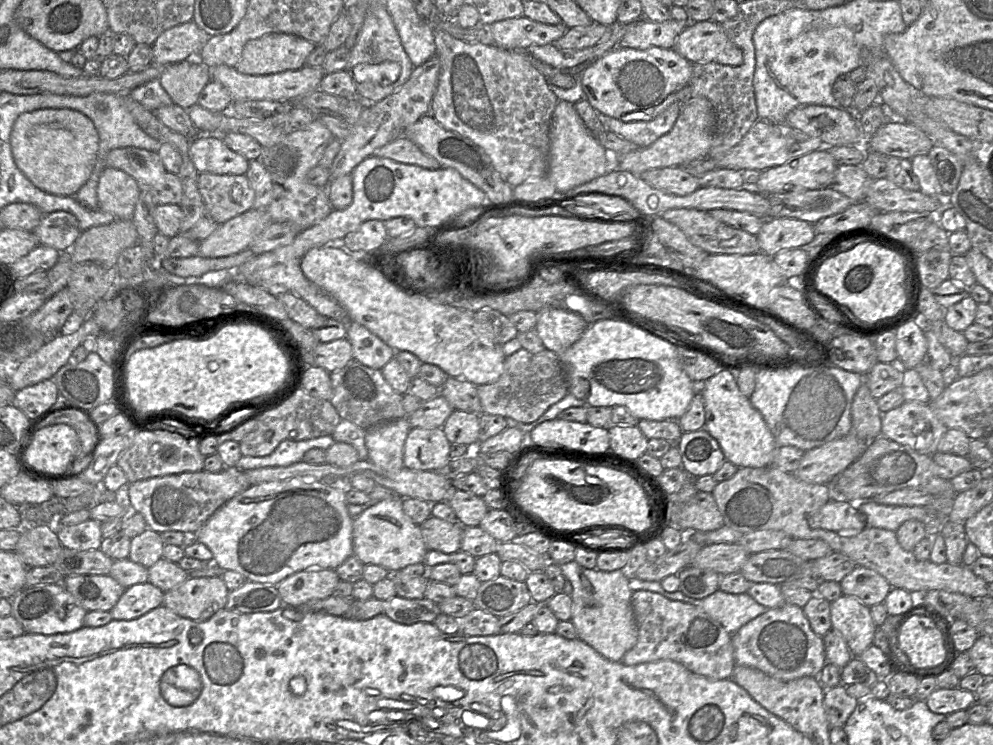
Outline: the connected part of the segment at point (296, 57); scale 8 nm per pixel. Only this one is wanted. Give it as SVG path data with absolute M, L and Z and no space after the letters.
M273 33L248 41L235 68L242 74L268 75L305 66L316 45L302 37Z

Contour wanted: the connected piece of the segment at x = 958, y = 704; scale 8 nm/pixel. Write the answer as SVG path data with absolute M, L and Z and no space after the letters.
M960 687L937 688L926 699L926 704L933 713L943 715L949 715L959 710L968 710L976 702L975 693Z

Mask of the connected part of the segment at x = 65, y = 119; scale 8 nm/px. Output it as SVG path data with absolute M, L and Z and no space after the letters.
M42 108L22 113L15 120L10 145L20 171L40 190L74 196L95 166L99 136L90 118L69 108Z

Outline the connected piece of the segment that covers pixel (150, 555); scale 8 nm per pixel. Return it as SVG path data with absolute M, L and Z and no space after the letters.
M147 528L131 539L129 559L149 568L163 558L164 542L159 533Z

